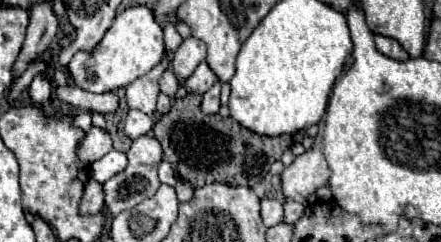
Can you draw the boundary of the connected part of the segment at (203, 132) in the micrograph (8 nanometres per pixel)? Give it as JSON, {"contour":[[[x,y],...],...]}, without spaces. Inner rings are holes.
{"contour":[[[188,93],[182,99],[176,99],[172,105],[172,111],[162,115],[154,125],[154,137],[162,143],[164,159],[178,169],[180,177],[186,179],[194,189],[224,181],[228,185],[246,185],[254,187],[266,173],[266,167],[278,159],[278,149],[274,145],[274,137],[256,135],[254,131],[238,125],[232,117],[222,119],[216,115],[204,115],[200,109],[202,95]],[[216,129],[216,137],[214,137]],[[222,133],[222,143],[220,143]]]}

